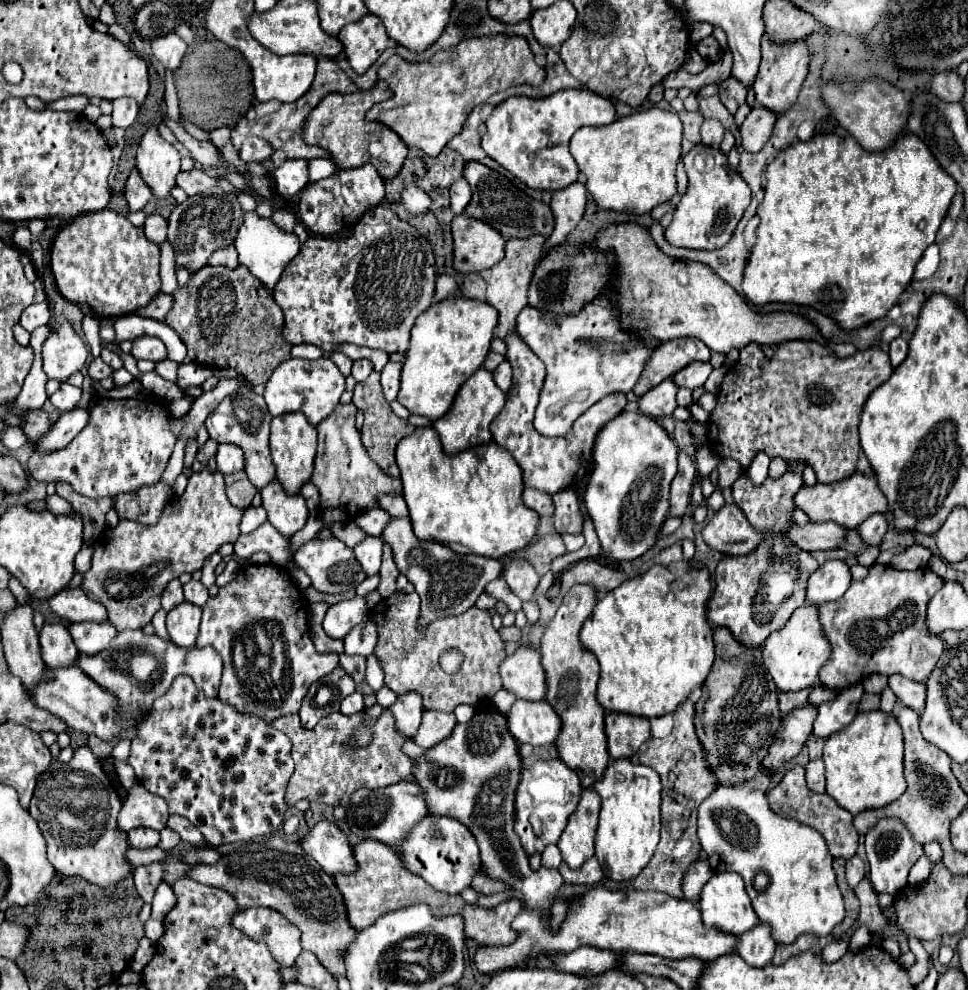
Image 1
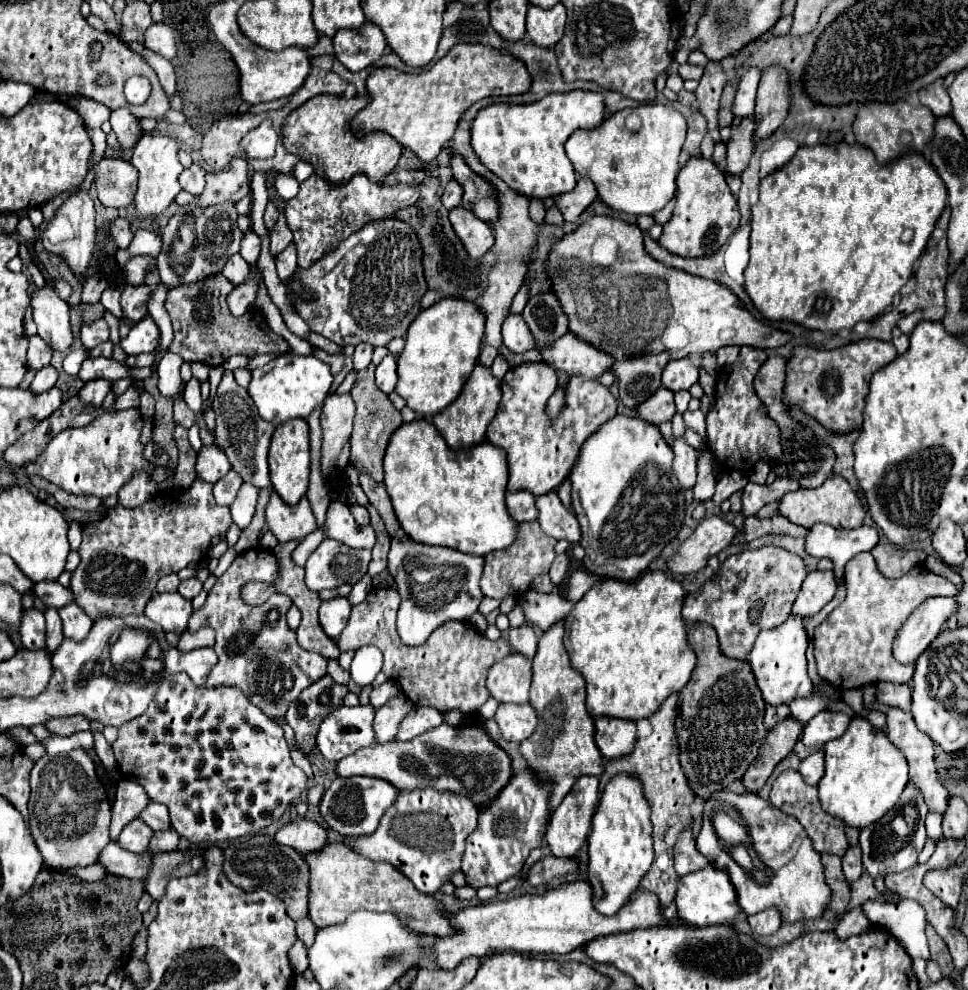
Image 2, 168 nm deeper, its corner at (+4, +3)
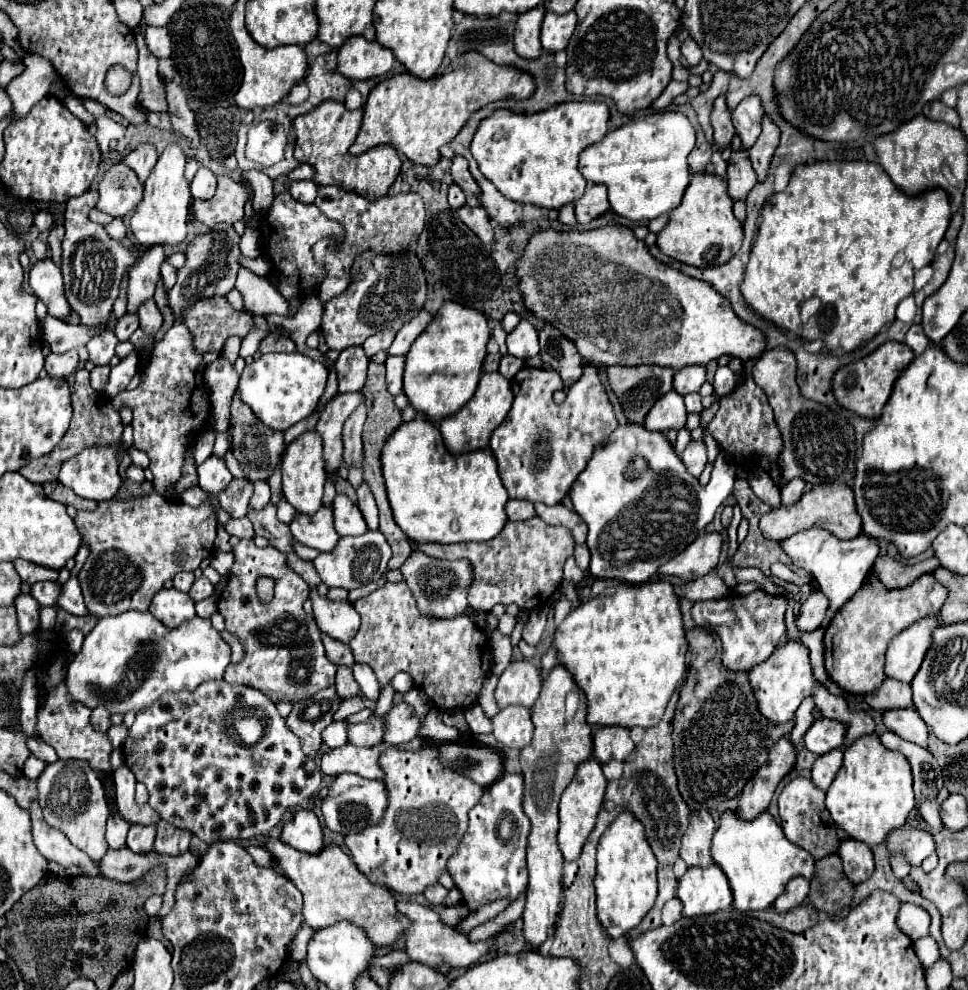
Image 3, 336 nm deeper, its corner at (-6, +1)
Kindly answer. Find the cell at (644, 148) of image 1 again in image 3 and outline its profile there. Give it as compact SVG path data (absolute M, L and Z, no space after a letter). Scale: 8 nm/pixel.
M663 112L635 118L621 128L607 132L607 136L585 148L579 156L579 170L583 178L591 184L605 184L609 190L611 210L629 220L653 220L659 214L669 214L681 204L685 188L689 184L689 166L687 156L695 146L695 130L685 114L681 112Z

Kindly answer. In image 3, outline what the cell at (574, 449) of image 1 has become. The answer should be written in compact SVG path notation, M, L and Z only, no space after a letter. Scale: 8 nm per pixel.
M525 366L511 380L511 390L515 394L513 408L509 410L505 422L493 432L491 444L489 444L489 448L497 460L499 476L503 480L503 486L507 490L509 498L529 500L533 504L543 502L547 506L561 504L561 500L567 496L567 492L571 490L577 476L585 470L585 466L593 454L593 448L603 444L607 440L607 436L617 428L617 418L613 414L605 388L601 386L601 380L593 366L585 366L581 380L569 388L567 402L563 402L563 404L555 404L551 398L553 392L559 388L563 388L561 376L555 370L547 370L547 368Z

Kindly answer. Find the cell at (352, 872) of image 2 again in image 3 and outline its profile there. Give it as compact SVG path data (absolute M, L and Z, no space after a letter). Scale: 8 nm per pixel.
M267 838L265 848L269 850L281 874L289 878L303 894L303 922L313 930L325 928L339 920L347 920L363 928L375 946L387 946L393 944L397 936L403 934L409 926L409 920L397 912L393 894L383 886L373 886L369 880L365 880L365 874L357 870L351 856L347 856L339 846L325 844L319 854L305 854L293 850L291 846L285 846L281 840Z

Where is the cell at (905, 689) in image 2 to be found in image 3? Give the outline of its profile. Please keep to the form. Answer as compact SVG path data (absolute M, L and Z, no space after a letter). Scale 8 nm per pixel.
M887 678L875 692L865 696L865 702L873 710L893 710L893 708L913 708L909 684Z

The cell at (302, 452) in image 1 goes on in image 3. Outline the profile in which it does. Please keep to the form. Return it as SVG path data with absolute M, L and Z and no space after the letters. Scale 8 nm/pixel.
M313 432L301 434L295 442L291 442L283 454L283 494L291 506L297 508L301 514L315 514L321 508L321 498L323 498L323 486L327 480L325 464L323 464L323 444L321 436Z

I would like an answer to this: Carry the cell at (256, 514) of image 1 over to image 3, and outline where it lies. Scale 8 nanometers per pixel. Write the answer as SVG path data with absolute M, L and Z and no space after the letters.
M255 482L255 492L253 492L253 498L251 498L251 508L261 508L265 506L267 502L271 500L271 490L269 490L269 484L267 482Z

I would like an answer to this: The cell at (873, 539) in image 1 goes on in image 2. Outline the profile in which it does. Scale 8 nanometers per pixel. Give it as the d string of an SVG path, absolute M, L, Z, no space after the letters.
M815 524L811 528L811 534L807 536L807 552L817 558L831 558L833 560L833 572L837 580L841 580L845 564L861 554L869 552L877 546L879 534L873 526L859 526L853 530L837 530L827 524Z

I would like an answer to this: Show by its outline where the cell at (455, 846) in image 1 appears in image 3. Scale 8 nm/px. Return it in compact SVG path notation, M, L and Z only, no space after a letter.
M433 744L419 750L391 746L379 756L379 766L385 772L383 784L389 798L385 814L377 824L347 834L345 846L369 882L397 894L421 894L427 886L439 882L449 854L457 850L457 842L467 830L467 814L479 802L483 788L441 764L439 750Z

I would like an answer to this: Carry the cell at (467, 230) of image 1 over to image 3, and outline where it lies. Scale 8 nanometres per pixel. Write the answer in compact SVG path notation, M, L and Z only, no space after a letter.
M465 204L457 212L459 212L459 218L479 236L481 242L489 244L493 240L493 228L491 228L489 216L485 214L485 210L481 206L469 206L469 204Z

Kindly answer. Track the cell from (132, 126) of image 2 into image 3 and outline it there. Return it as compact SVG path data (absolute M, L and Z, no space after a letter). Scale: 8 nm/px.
M141 144L137 150L133 150L127 158L123 158L123 164L127 164L141 182L147 180L153 166L157 162L157 150L153 144Z

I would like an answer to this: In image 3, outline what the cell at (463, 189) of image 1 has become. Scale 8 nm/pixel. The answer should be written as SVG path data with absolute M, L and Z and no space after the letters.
M451 184L451 188L449 188L449 204L451 204L455 210L465 204L465 192L463 192L457 184Z

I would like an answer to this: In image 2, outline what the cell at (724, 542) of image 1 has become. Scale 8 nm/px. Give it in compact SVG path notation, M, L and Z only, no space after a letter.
M721 516L703 518L695 532L681 544L679 552L667 562L667 566L677 574L699 572L711 556L731 546L737 534L741 534L741 530Z

